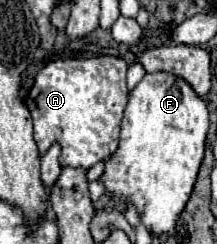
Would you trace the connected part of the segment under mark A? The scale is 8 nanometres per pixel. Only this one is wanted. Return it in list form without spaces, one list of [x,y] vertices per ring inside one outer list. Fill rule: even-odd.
[[[114,55],[88,59],[66,57],[50,61],[40,69],[26,99],[40,155],[44,155],[52,143],[58,143],[60,167],[90,169],[98,161],[108,159],[118,147],[122,111],[128,103],[126,71],[128,63]]]

